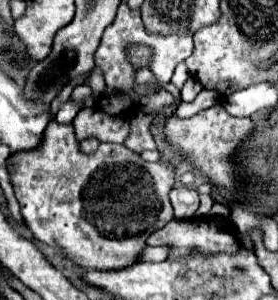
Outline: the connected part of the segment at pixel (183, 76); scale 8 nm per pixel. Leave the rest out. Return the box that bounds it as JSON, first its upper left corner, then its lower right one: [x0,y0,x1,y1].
[171,63,191,89]

